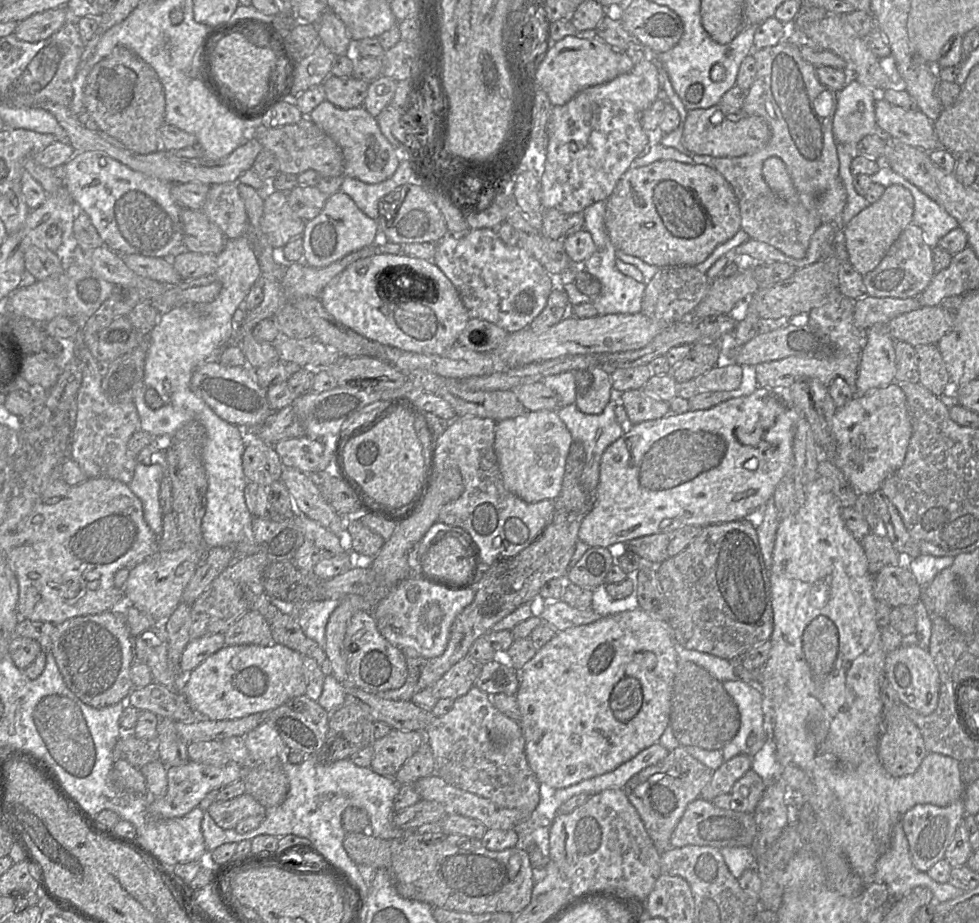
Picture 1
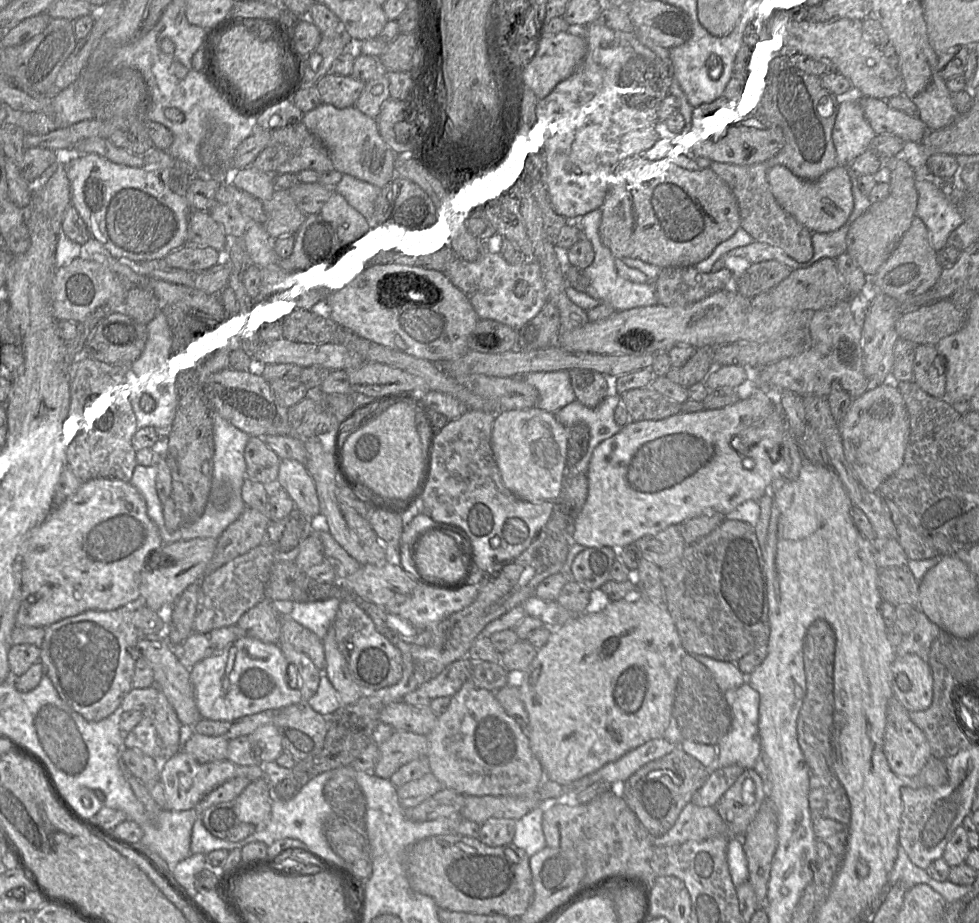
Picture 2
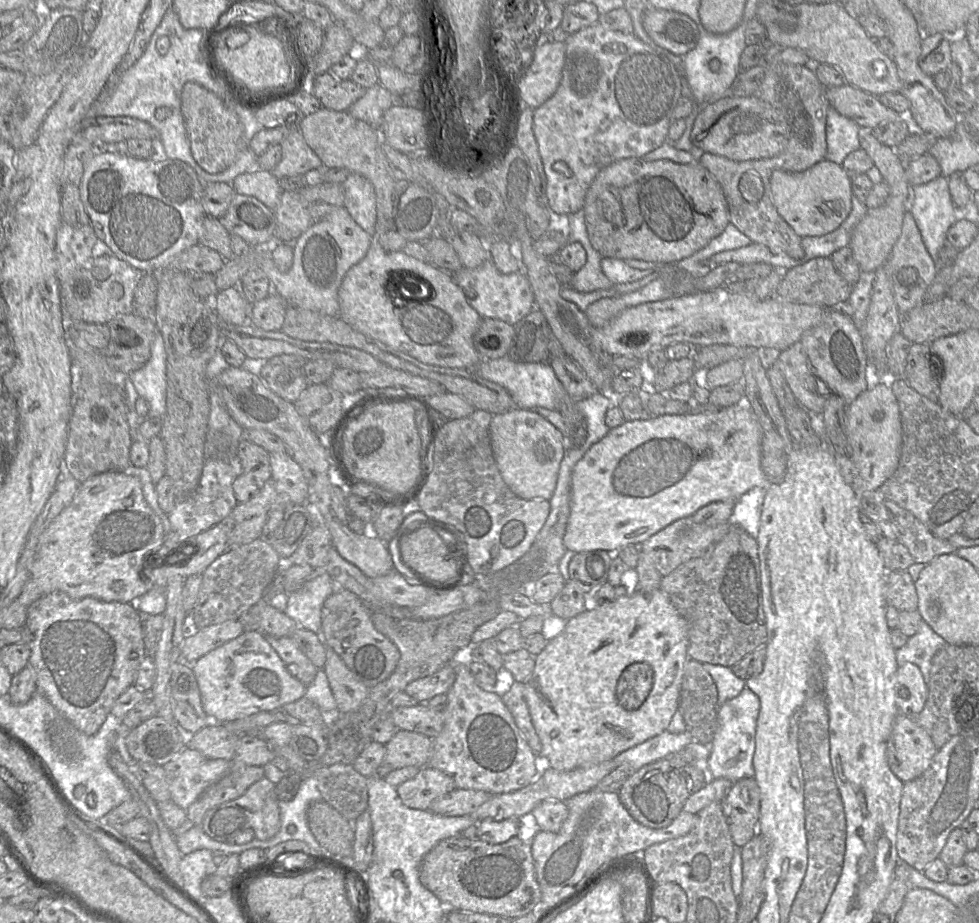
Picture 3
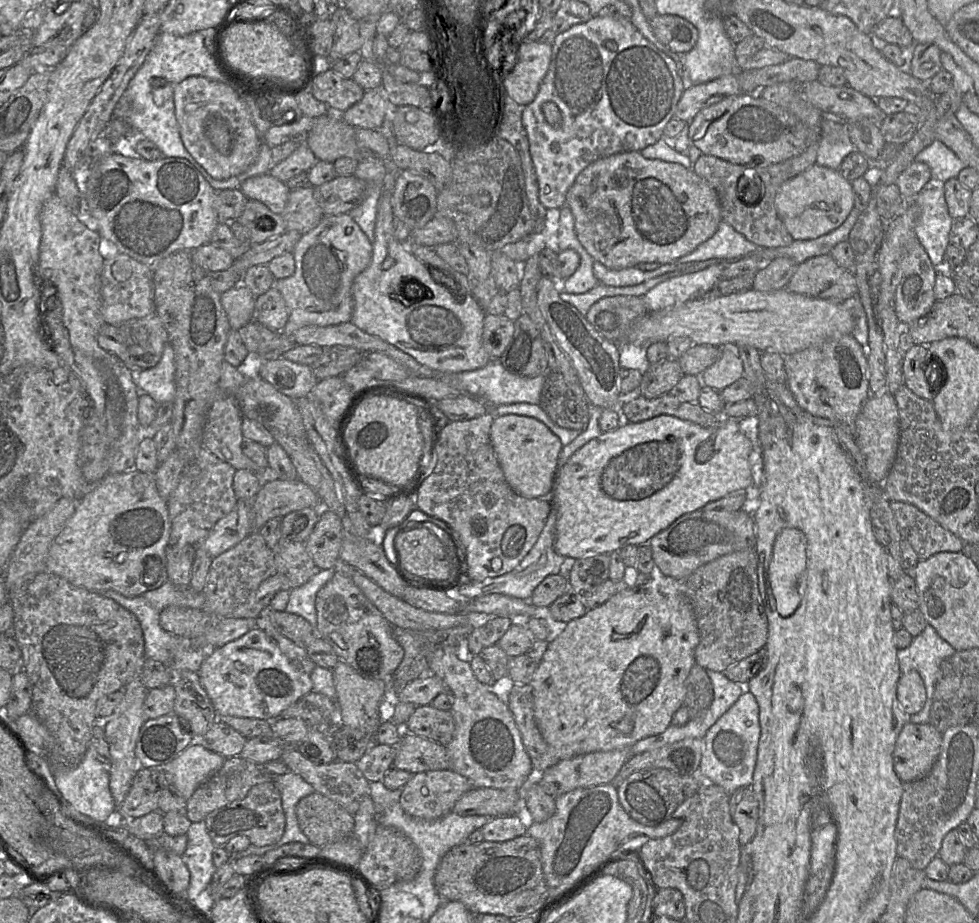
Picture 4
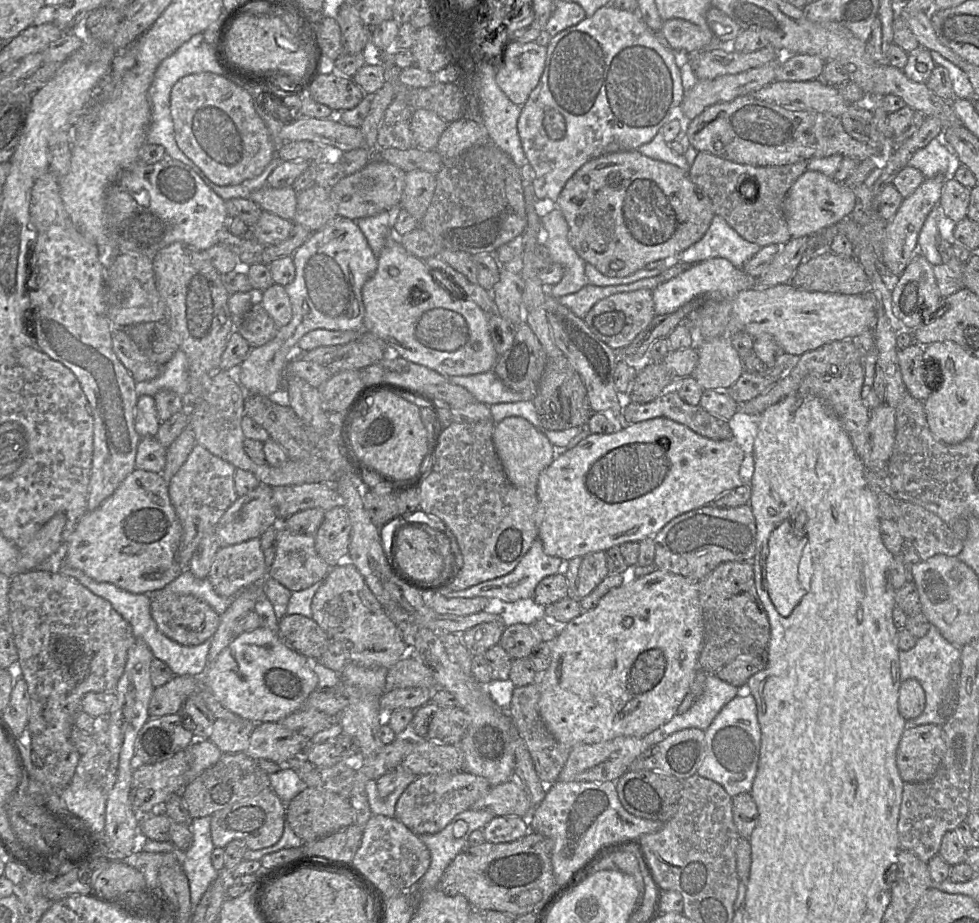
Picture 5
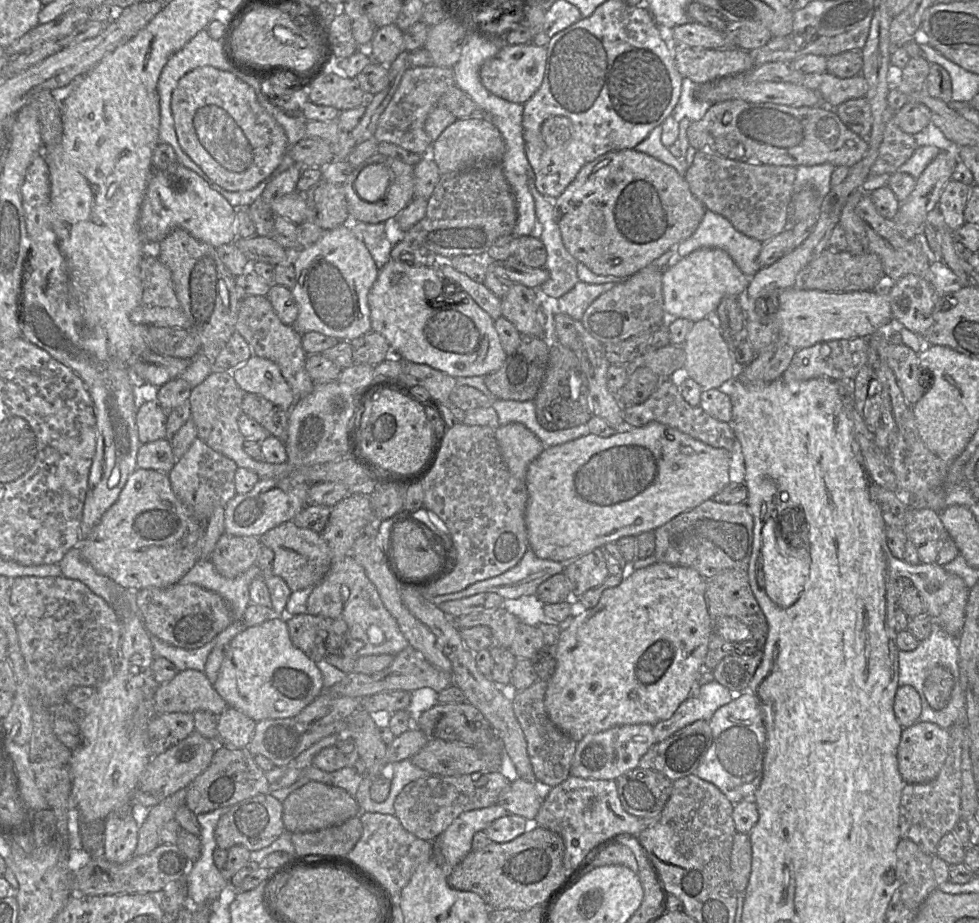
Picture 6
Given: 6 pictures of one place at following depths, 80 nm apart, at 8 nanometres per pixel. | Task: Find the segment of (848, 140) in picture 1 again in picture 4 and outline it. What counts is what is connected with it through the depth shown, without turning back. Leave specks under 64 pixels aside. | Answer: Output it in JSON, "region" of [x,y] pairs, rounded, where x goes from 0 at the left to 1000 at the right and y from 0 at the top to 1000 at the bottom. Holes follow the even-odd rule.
{"region":[[[841,129],[834,178],[857,184],[862,171],[873,164],[864,133]]]}

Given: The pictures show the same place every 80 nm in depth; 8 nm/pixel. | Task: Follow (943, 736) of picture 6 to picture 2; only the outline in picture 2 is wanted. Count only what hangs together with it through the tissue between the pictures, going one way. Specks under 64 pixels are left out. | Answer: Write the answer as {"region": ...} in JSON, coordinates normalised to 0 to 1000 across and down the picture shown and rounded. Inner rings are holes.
{"region":[[[913,753],[906,761],[902,814],[910,834],[925,842],[936,841],[952,819],[944,793],[930,779],[928,771]]]}

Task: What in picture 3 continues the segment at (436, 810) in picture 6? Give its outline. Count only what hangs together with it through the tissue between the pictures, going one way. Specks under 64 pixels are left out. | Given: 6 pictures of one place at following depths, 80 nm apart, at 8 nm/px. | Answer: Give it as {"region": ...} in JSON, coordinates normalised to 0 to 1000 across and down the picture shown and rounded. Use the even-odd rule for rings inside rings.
{"region":[[[438,829],[420,845],[404,853],[412,871],[420,876],[438,878],[441,869],[466,855],[463,843]]]}

